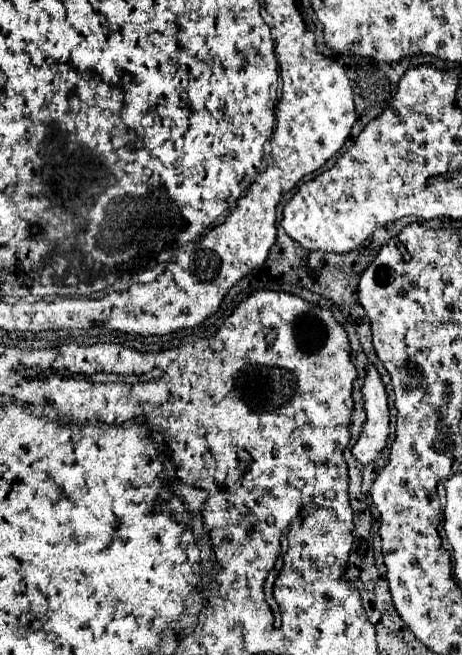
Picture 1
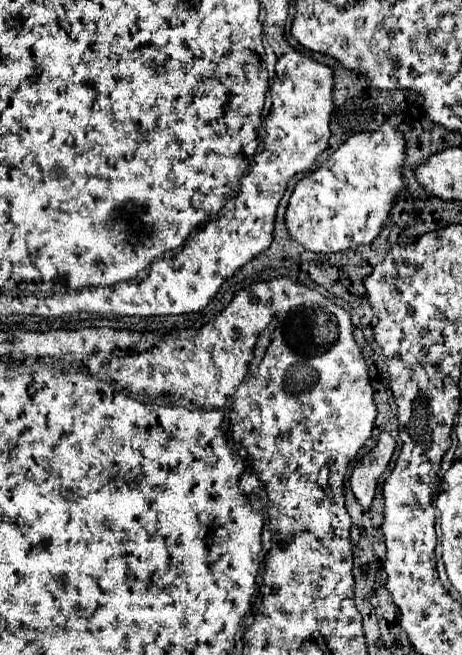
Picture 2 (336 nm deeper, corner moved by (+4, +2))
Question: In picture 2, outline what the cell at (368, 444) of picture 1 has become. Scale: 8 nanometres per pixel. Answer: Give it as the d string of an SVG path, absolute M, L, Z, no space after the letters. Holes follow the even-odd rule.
M381 433L377 445L361 459L355 463L353 467L353 475L351 475L351 489L355 493L355 497L359 499L359 503L363 505L363 509L369 509L371 499L375 495L375 487L377 487L377 479L379 475L387 469L389 459L393 455L395 449L395 441L389 433Z

